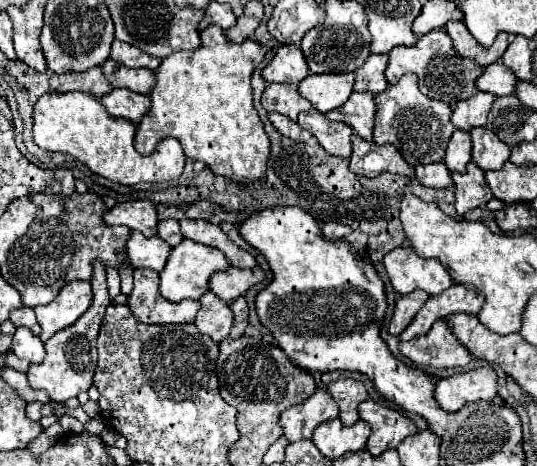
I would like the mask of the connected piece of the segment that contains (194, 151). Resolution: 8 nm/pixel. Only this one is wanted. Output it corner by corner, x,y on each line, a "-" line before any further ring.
209,25
207,29
201,31
201,47
195,49
195,51
177,51
169,57
165,57
161,61
161,65
155,69
155,87
153,87
153,101
151,101
151,107
149,111
143,115
141,123
137,125
137,131
135,131
135,149
141,153
141,155
149,155
153,153
155,145
165,139
165,137
175,137
181,145
183,145
183,151
189,159
195,159
195,161
203,161
215,175
225,175
229,179
233,179
235,183
247,183
247,181
255,181
255,179
263,179
265,177
265,165
267,165
267,157
269,157
269,137
263,129
263,123
253,107
253,97
251,97
251,75
255,71
255,67
263,61
267,53
267,47
261,47
257,41
251,41
251,39
245,39
243,43
231,43
225,39
223,35
223,29
217,27
217,25

